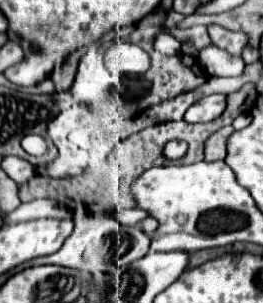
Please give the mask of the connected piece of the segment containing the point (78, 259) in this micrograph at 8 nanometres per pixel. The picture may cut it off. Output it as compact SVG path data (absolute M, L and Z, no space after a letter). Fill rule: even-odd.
M84 216L74 220L74 232L64 242L64 246L50 254L42 256L38 260L30 260L30 266L42 266L42 264L58 264L68 268L78 268L84 272L106 272L112 260L116 264L128 264L132 260L138 260L146 256L150 248L150 236L142 232L142 228L136 226L124 226L114 216ZM132 234L132 236L128 236Z

